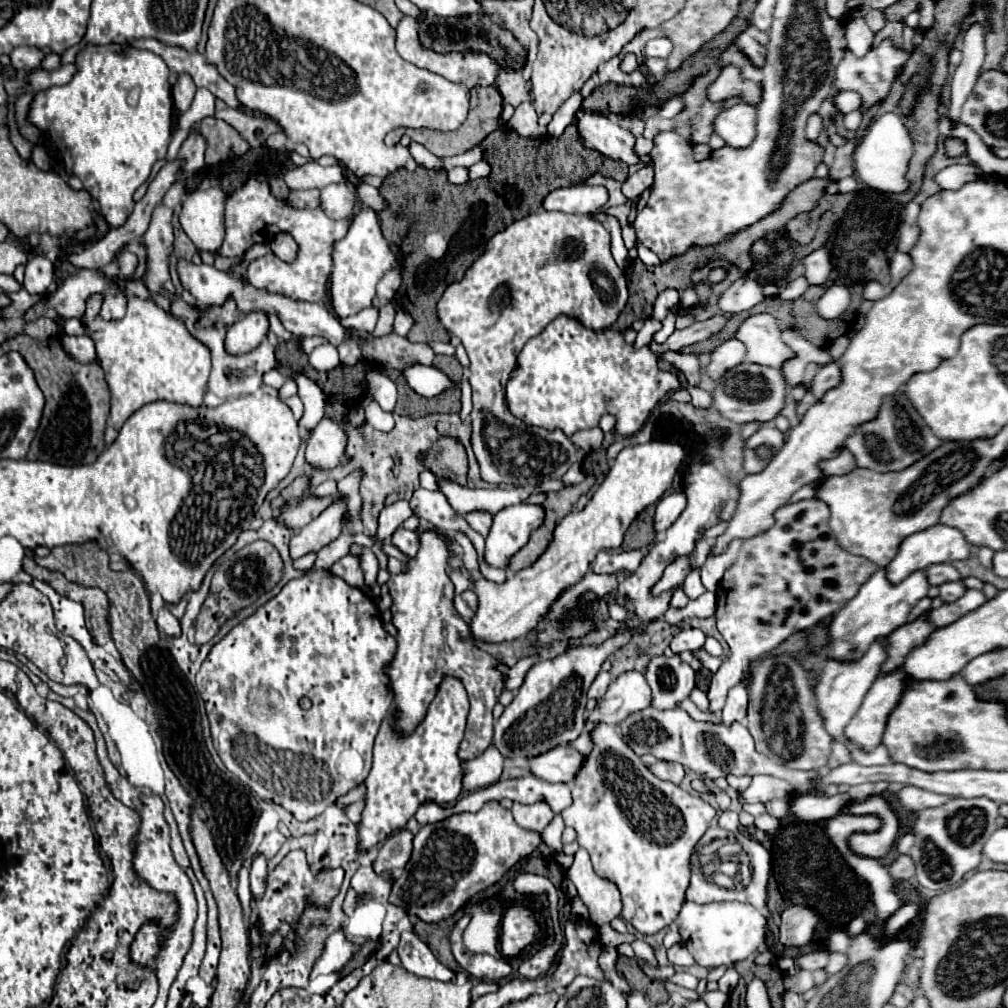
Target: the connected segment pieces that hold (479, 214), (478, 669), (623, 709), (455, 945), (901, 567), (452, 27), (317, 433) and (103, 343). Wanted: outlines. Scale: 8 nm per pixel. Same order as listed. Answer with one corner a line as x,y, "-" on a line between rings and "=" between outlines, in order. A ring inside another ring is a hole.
504,127
504,129
496,129
494,133
490,133
480,145
484,149
484,159
492,165
492,173
486,179
474,179
474,181
468,181
464,185
452,185
446,179
446,169
434,171
434,169
426,169
426,167
418,165
414,171
408,171
406,167
400,167
398,171
384,177
384,181
382,181
380,195
388,201
388,207
390,207
390,209
382,211
382,215
380,215
382,229
406,229
406,233
402,235
404,237
402,249
410,249
410,247
414,247
414,243
418,243
418,247
414,247
412,253
408,253
404,257
402,287
398,289
398,295
396,295
402,309
406,313
410,313
412,319
414,319
414,327
408,333
410,341
448,341
448,331
442,327
440,319
436,315
436,303
442,297
442,293
446,291
446,287
450,283
456,283
458,279
462,279
462,275
468,271
470,263
474,263
474,259
478,259
478,255
482,255
482,251
486,249
486,243
498,231
502,231
502,227
514,223
514,219
522,219
522,217
534,213
542,205
542,199
550,191
572,185
572,183
568,183
566,177
570,177
570,175
576,177
578,179
576,184
584,183
594,173
602,173
602,175
618,179
618,181
624,181
628,177
628,165
626,163
606,159
604,155
598,155
598,151
590,151
588,147
582,147
582,141
578,139
578,131
574,131
574,129
566,129
564,135
547,140
547,136
526,139
526,137
516,135
512,129
-
406,199
414,201
414,205
406,205
404,213
396,211
398,207
402,209
402,203
-
392,211
396,211
400,215
400,219
398,219
398,215
396,215
396,219
392,219
-
424,227
430,227
430,231
434,231
434,229
440,231
442,229
442,233
446,235
448,251
442,259
428,259
424,255
424,251
422,251
=
422,527
418,531
418,555
410,559
404,573
392,575
388,581
390,595
394,599
394,605
390,607
392,623
398,629
398,651
388,667
392,677
394,701
400,709
398,729
408,733
414,731
414,727
426,715
430,701
438,693
442,679
456,677
462,681
472,707
458,755
460,759
472,759
486,751
486,747
492,743
492,707
498,703
504,687
500,681
500,671
496,669
496,659
476,647
474,639
470,639
468,623
454,611
454,585
448,577
450,551
446,541
-
430,671
434,671
436,675
430,677
=
626,671
616,677
602,699
598,699
594,713
586,721
588,731
594,729
598,721
618,725
630,713
650,707
650,685
646,683
644,673
640,671
=
464,915
452,929
450,933
450,943
452,943
452,953
458,961
458,965
468,971
470,975
474,975
476,979
488,979
488,981
502,981
510,975
510,965
506,963
506,959
500,957
492,957
492,955
468,955
464,953
464,945
462,945
462,933
466,929
466,925
470,923
470,915
=
934,525
926,531
910,535
908,539
902,541
898,555
890,561
890,565
886,565
888,579
890,579
890,583
900,583
902,579
906,579
910,573
914,573
918,569
926,569
928,565
936,565
936,563
952,563
952,561
968,559
970,553
972,553
972,545
966,543
966,537
962,535
962,531
958,531
954,527
946,527
946,525
=
426,15
420,21
420,41
426,47
432,47
436,51
442,53
450,53
450,51
468,51
468,49
476,49
482,53
490,53
492,59
496,59
496,63
500,67
522,67
526,63
526,49
512,37
510,31
500,29
498,23
492,23
490,15
474,15
474,17
460,17
460,19
446,19
446,17
438,17
438,15
=
322,419
316,429
312,431
312,437
306,447
306,461
314,467
336,467
346,449
346,435
340,429
338,423
=
92,295
86,301
86,313
82,315
82,323
88,327
88,335
92,337
96,345
96,359
100,367
104,369
104,377
106,377
110,397
112,397
112,409
110,409
108,423
116,431
120,431
124,421
134,411
138,411
142,405
150,401
166,399
166,401
176,401
176,403
188,403
192,407
202,405
208,375
210,375
210,349
190,335
182,319
158,307
152,299
140,299
136,295
128,295
128,311
122,319
104,321
100,317
100,307
102,307
102,295

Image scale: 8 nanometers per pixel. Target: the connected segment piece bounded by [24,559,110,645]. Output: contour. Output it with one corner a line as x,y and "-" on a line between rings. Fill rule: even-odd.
34,559
24,561
24,569
34,577
46,581
54,591
60,595
66,595
72,601
82,603
84,615
86,615
86,627
92,633
94,641
98,645
104,645
110,639
110,627
108,627
108,597
98,587
84,587
78,583
68,581
58,571
48,571
34,563

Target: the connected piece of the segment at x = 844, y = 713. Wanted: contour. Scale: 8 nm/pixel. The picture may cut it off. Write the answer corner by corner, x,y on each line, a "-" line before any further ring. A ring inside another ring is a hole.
882,637
882,639
876,639
870,645
870,649
866,651
866,655
862,655
862,659
856,659
854,663
842,663
838,659
828,659
814,693
818,697
820,713
826,719
826,723
824,723
826,731
832,735
834,741
848,743
848,739
844,735
844,725
848,725
850,717
858,711
866,691
872,687
872,683
880,675
882,663
886,661
886,647
888,647
888,641
886,641
886,637

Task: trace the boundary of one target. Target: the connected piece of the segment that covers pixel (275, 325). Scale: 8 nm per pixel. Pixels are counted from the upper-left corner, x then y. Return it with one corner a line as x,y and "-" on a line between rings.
270,315
270,331
276,335
276,337
280,337
280,339
284,339
284,341
290,341
294,335
290,335
284,327
282,327
282,323
280,323
280,319
276,317
276,315

